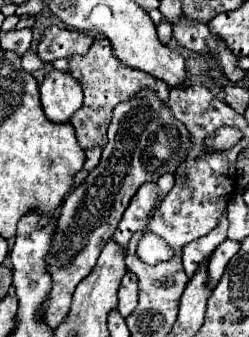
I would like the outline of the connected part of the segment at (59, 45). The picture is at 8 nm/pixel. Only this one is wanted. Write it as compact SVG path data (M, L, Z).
M49 27L43 33L43 39L37 47L37 55L41 61L51 63L61 57L71 57L71 55L85 55L91 47L93 39L87 33L75 31L75 29L59 29L59 27Z

